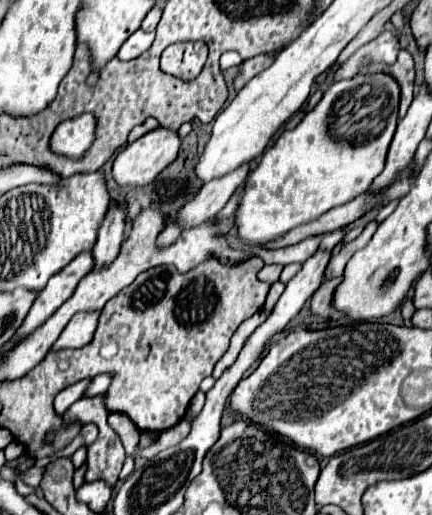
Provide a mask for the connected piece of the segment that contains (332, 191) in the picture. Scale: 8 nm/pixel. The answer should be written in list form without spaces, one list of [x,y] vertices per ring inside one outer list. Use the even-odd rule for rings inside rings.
[[[387,73],[355,75],[351,81],[335,81],[323,93],[323,99],[315,105],[315,109],[311,109],[295,129],[283,131],[273,147],[265,149],[259,165],[249,173],[239,209],[233,219],[239,239],[249,245],[273,241],[277,237],[283,237],[289,229],[311,223],[329,209],[345,205],[357,195],[365,193],[385,167],[387,149],[397,125],[399,97],[399,83]],[[335,123],[345,125],[343,133],[335,133],[339,131],[333,129]]]

